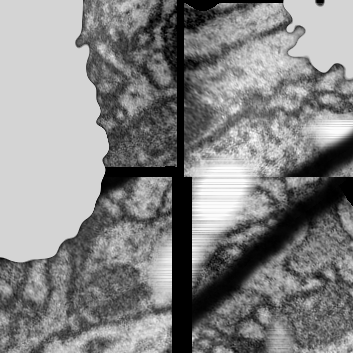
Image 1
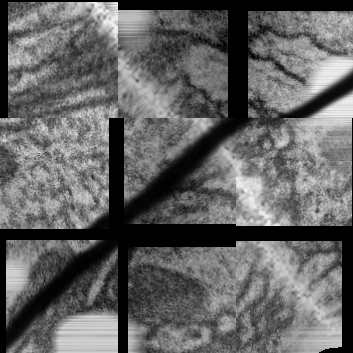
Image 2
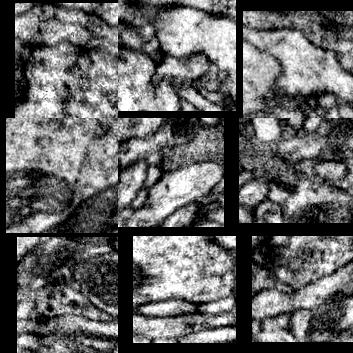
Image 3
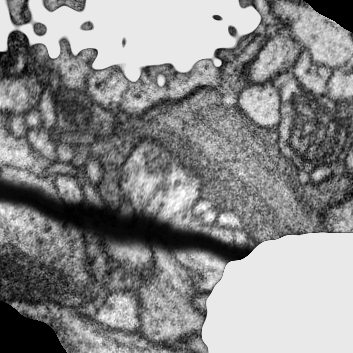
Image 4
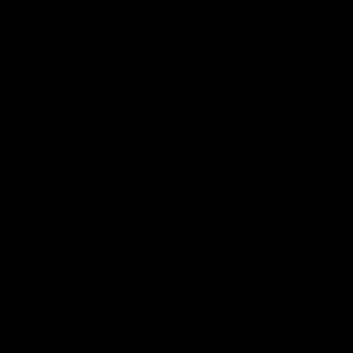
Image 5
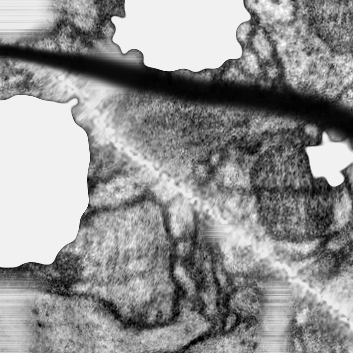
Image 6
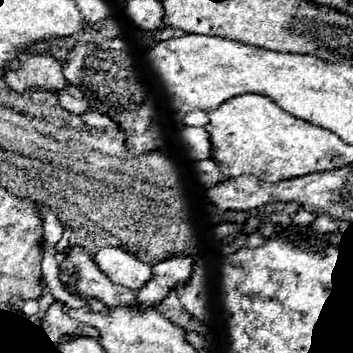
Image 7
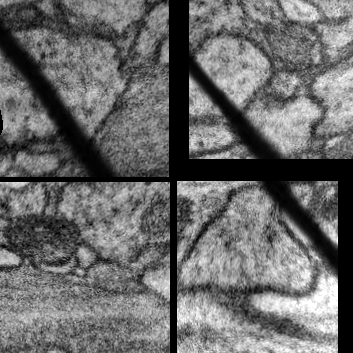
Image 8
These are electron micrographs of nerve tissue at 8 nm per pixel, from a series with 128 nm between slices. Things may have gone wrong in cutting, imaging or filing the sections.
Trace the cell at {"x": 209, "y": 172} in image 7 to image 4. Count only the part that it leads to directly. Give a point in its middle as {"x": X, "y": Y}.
{"x": 69, "y": 190}

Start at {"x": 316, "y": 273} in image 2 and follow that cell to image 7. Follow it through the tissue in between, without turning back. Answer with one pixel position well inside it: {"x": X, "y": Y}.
{"x": 144, "y": 13}

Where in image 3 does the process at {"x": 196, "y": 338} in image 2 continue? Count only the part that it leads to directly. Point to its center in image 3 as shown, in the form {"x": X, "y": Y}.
{"x": 165, "y": 308}

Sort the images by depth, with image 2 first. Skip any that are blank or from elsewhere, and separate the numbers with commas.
2, 3, 1, 6, 7, 8, 4

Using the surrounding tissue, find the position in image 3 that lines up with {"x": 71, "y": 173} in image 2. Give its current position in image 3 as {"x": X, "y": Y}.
{"x": 84, "y": 120}

